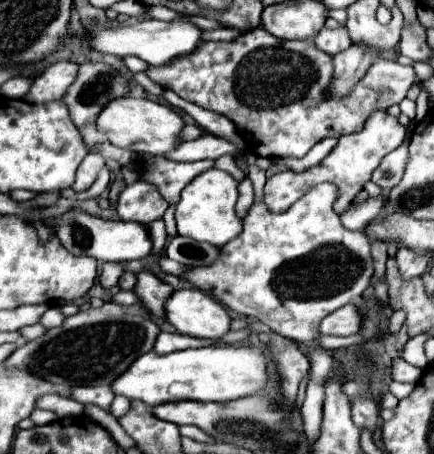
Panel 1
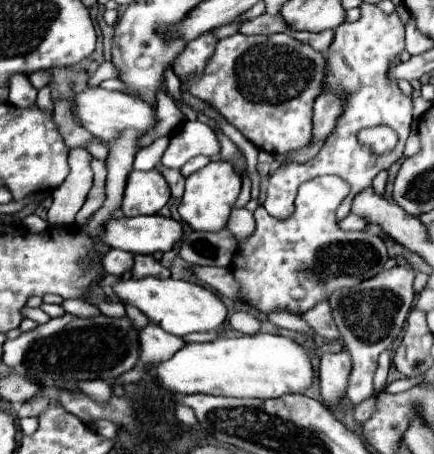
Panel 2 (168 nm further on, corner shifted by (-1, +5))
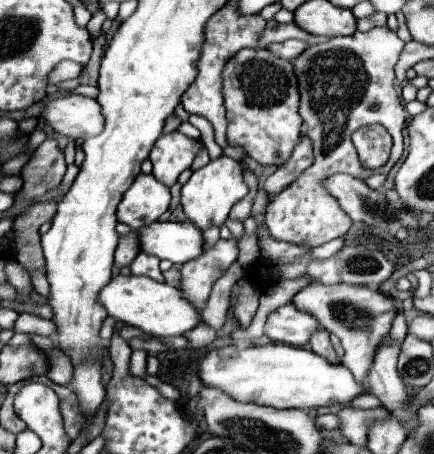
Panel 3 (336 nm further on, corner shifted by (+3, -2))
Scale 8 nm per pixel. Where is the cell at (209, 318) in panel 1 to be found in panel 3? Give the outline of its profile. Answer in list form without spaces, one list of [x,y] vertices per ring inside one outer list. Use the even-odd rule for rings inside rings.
[[[115,276],[97,298],[111,318],[117,322],[125,322],[129,326],[137,326],[143,332],[147,330],[163,330],[163,332],[147,332],[153,336],[181,336],[189,328],[195,328],[201,320],[199,312],[181,296],[181,292],[169,284],[155,282],[147,276]]]

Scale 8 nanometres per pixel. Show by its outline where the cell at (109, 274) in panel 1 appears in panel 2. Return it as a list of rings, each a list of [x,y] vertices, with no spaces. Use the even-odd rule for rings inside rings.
[[[109,249],[109,251],[105,251],[101,265],[103,265],[105,273],[123,277],[127,271],[133,269],[133,253],[127,253],[121,249]]]

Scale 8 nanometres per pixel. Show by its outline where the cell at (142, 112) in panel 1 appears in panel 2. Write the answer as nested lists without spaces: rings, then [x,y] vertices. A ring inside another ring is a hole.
[[[101,87],[85,89],[83,93],[79,93],[75,97],[75,111],[77,111],[79,121],[85,125],[85,129],[103,141],[113,141],[127,129],[135,129],[141,135],[145,135],[153,131],[159,123],[155,107],[149,105],[147,101],[141,101],[139,97],[133,97],[121,91],[107,91]]]

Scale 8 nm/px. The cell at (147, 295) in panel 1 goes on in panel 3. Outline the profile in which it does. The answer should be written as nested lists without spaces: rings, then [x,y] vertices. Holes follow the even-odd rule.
[[[141,252],[133,260],[131,274],[135,274],[135,276],[149,276],[149,278],[153,278],[157,282],[163,282],[163,274],[159,270],[159,258],[155,258],[151,254],[145,254],[145,252]]]

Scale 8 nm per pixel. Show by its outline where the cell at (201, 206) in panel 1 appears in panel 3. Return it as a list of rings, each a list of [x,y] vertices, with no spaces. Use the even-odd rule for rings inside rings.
[[[225,154],[211,160],[207,166],[195,170],[189,182],[181,190],[181,206],[185,210],[185,216],[201,230],[207,230],[211,226],[221,226],[227,220],[227,214],[233,208],[233,204],[237,204],[249,192],[243,180],[243,172],[245,172],[243,164]]]

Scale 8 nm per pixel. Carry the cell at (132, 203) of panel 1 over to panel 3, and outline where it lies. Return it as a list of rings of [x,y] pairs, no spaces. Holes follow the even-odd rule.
[[[139,174],[123,194],[117,208],[117,220],[139,230],[153,224],[169,208],[169,188],[155,180],[153,174]]]

